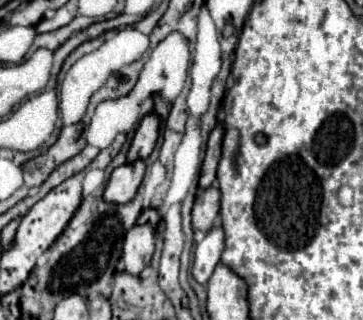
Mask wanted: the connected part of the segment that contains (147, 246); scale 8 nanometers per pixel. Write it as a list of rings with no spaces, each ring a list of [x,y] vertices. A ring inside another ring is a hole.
[[[149,224],[135,226],[127,232],[127,244],[123,244],[123,266],[125,272],[139,276],[149,264],[155,248],[155,230]]]

